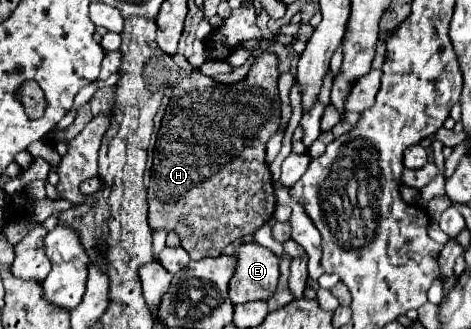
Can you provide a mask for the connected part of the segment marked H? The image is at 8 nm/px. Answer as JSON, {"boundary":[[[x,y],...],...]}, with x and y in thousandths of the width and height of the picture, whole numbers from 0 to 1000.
{"boundary":[[[556,161],[539,179],[531,222],[518,246],[501,252],[501,258],[467,258],[454,240],[429,228],[420,210],[408,216],[399,234],[391,234],[369,271],[365,271],[365,295],[361,313],[352,325],[352,343],[344,356],[344,386],[335,398],[335,422],[327,441],[327,502],[323,502],[323,538],[314,556],[314,678],[323,696],[352,696],[352,702],[374,702],[386,733],[395,733],[395,763],[408,787],[429,787],[429,781],[463,781],[471,775],[476,751],[497,739],[497,726],[510,726],[518,714],[531,714],[539,702],[548,702],[577,653],[586,635],[586,611],[582,611],[582,562],[573,544],[573,520],[561,495],[561,465],[565,465],[565,435],[569,422],[586,404],[590,380],[594,380],[594,295],[590,295],[590,210],[586,210],[586,167],[577,161]]]}

